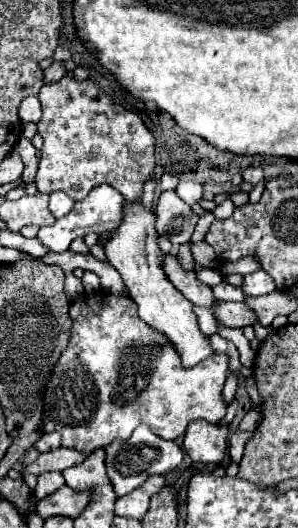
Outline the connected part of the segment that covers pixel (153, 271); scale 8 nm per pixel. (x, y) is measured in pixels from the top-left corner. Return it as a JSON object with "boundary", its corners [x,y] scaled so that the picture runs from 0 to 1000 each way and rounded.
{"boundary":[[[473,377],[419,381],[413,419],[379,441],[366,441],[346,472],[352,472],[366,502],[379,502],[399,513],[399,521],[413,525],[433,563],[460,574],[466,600],[513,623],[547,627],[547,634],[560,634],[574,642],[574,650],[587,650],[621,695],[654,691],[654,688],[668,688],[668,680],[715,672],[701,642],[661,619],[661,600],[648,593],[648,578],[607,559],[607,551],[567,532],[560,517],[547,513],[554,479],[527,464],[513,396],[487,396],[473,388]]]}

